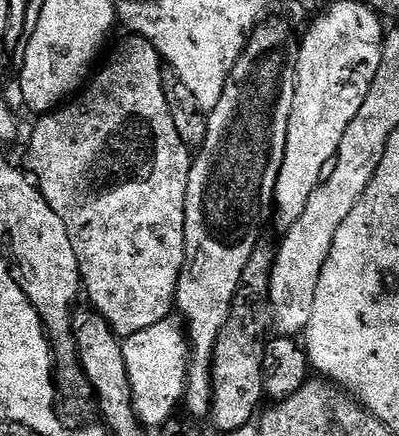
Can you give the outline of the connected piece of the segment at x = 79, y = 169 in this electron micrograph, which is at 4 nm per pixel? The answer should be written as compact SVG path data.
M133 35L127 36L127 41L122 41L114 49L114 54L107 59L106 62L101 62L100 68L89 78L88 84L75 96L73 99L67 100L65 104L54 110L53 113L47 113L39 116L38 121L34 125L34 130L30 133L30 169L33 180L36 182L40 192L44 195L44 199L48 199L48 207L52 207L52 211L56 211L56 215L60 215L64 227L68 231L68 235L72 239L72 251L76 251L76 259L78 260L78 270L82 276L82 287L85 296L90 296L89 304L92 306L94 312L99 313L109 325L114 328L115 333L119 338L125 339L136 335L136 331L148 331L148 327L153 327L154 324L167 320L175 312L176 306L174 303L174 296L178 290L178 280L182 274L184 267L184 259L186 258L186 240L184 239L184 223L186 222L186 192L188 191L188 175L190 174L190 163L192 160L192 150L188 148L180 139L180 134L176 131L176 123L172 123L172 111L168 111L168 99L164 99L164 83L162 82L162 70L164 62L161 55L156 51L156 47L150 41L145 41L142 37Z

